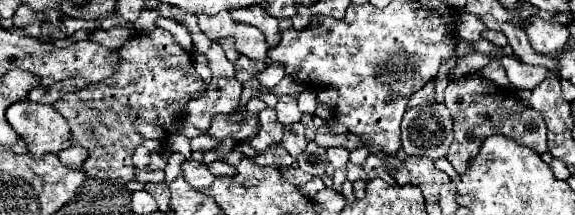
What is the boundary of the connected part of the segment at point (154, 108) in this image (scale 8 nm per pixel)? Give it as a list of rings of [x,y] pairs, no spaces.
[[[155,28],[151,34],[139,34],[131,38],[129,44],[119,50],[119,62],[121,66],[111,78],[101,80],[95,86],[91,84],[75,94],[69,92],[55,102],[55,108],[69,120],[73,134],[71,144],[89,150],[89,158],[83,164],[83,172],[91,178],[101,178],[111,182],[117,182],[117,172],[121,180],[131,180],[133,178],[131,156],[133,150],[139,146],[139,142],[143,138],[151,138],[165,144],[179,130],[185,104],[193,98],[201,98],[207,88],[207,84],[195,72],[191,54],[181,50],[181,46],[173,42],[171,32],[163,28]]]

